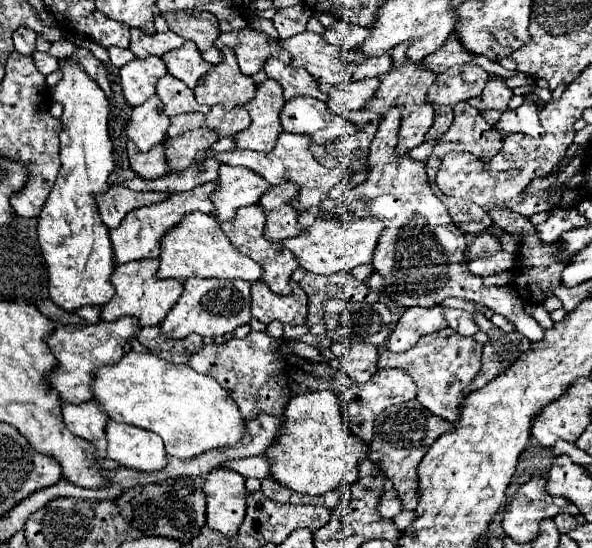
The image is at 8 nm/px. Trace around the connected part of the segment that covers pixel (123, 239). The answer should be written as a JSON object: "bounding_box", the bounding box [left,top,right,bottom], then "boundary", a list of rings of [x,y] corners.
{"bounding_box":[110,183,216,265],"boundary":[[[204,183],[204,185],[194,187],[192,191],[172,193],[166,201],[162,201],[158,205],[148,205],[148,207],[140,207],[136,211],[130,211],[130,215],[120,223],[120,227],[110,231],[110,241],[112,241],[116,265],[130,263],[130,261],[140,261],[140,259],[156,259],[160,255],[162,235],[166,231],[170,231],[174,227],[174,223],[178,223],[184,215],[188,215],[192,211],[202,211],[202,213],[212,215],[212,201],[208,199],[208,195],[214,189],[216,189],[214,183]]]}

